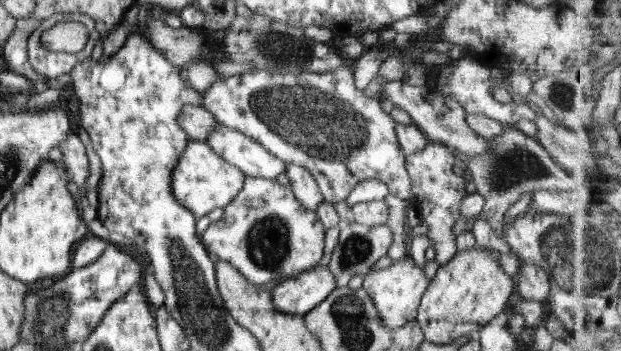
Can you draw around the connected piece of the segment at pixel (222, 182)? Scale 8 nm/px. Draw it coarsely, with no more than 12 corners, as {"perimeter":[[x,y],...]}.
{"perimeter":[[202,141],[172,170],[172,194],[196,219],[224,208],[246,175]]}

